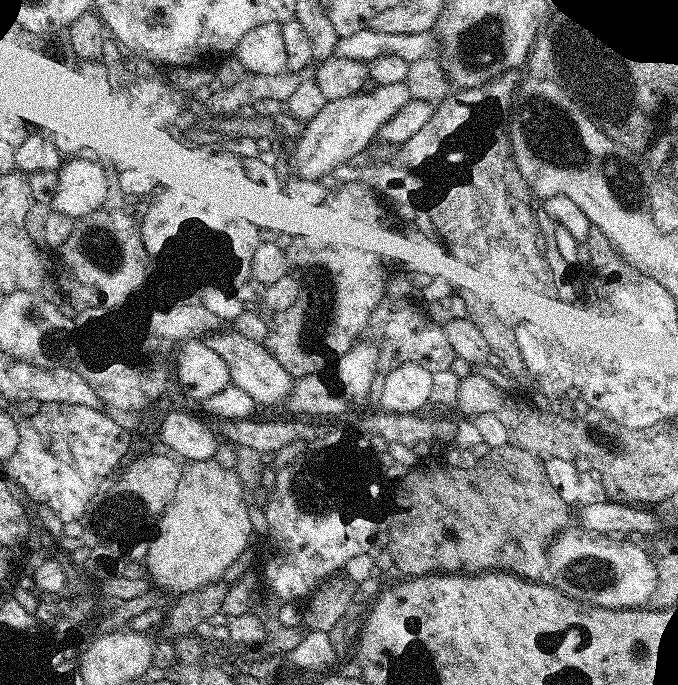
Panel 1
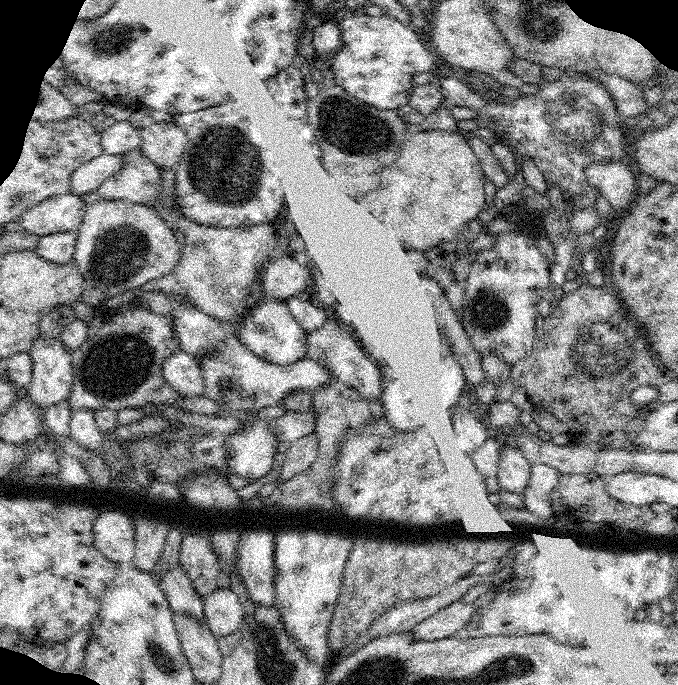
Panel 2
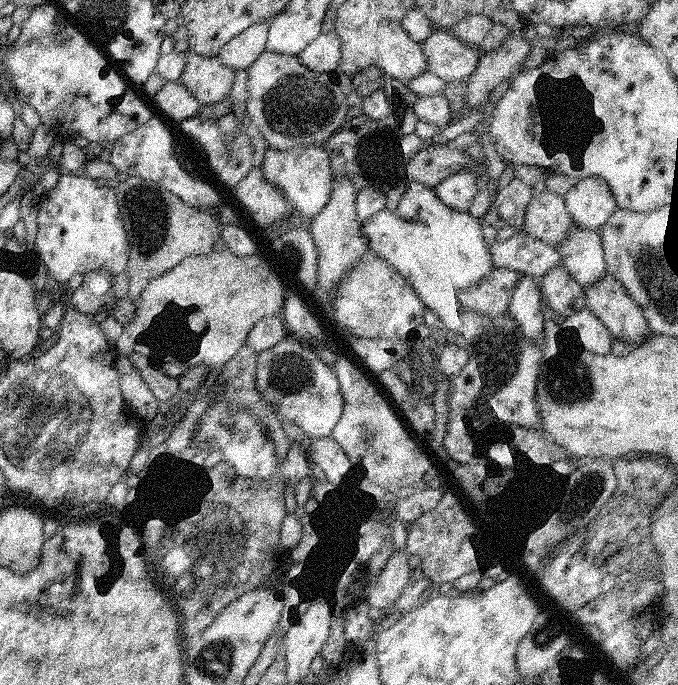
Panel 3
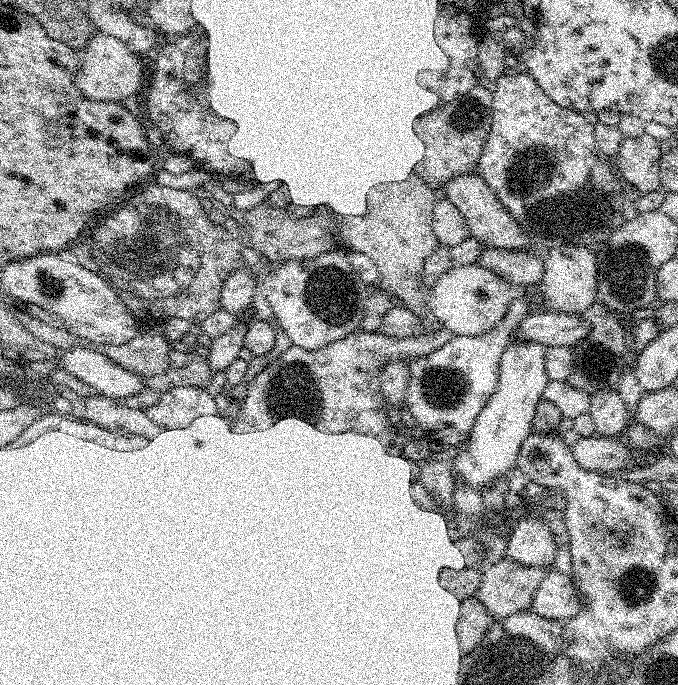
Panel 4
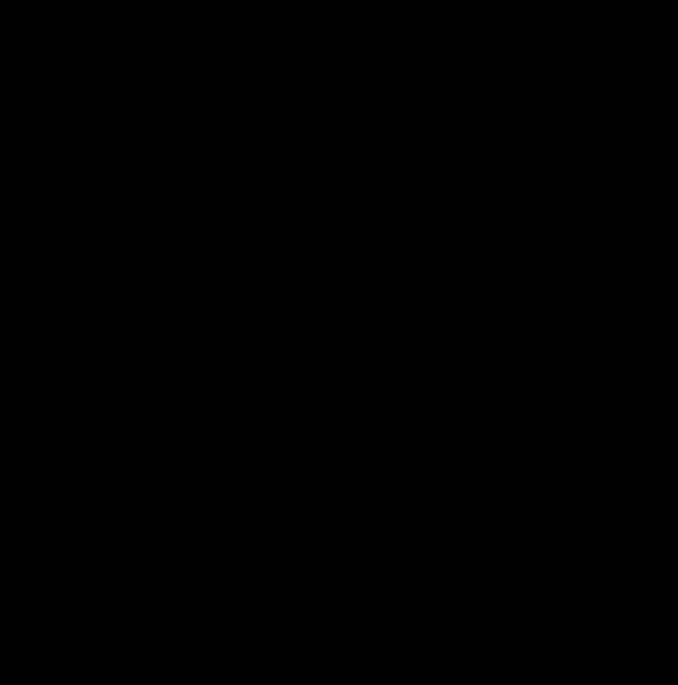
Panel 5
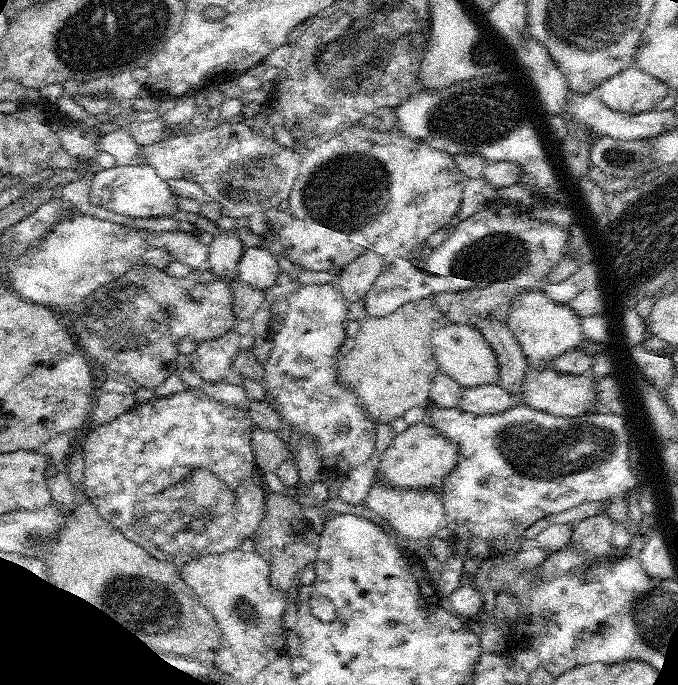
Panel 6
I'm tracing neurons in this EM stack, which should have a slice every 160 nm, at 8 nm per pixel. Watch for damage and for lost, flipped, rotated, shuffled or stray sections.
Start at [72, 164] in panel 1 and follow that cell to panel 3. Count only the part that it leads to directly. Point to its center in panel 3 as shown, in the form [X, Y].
[396, 54]

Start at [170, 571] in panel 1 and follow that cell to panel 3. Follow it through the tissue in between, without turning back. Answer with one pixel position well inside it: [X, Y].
[208, 304]

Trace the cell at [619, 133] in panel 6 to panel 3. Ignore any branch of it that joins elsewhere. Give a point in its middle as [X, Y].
[582, 255]

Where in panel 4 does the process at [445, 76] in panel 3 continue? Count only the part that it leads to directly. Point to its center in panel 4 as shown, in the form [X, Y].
[662, 411]

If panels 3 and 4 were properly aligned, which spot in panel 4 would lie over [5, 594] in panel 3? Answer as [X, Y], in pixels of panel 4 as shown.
[71, 73]

